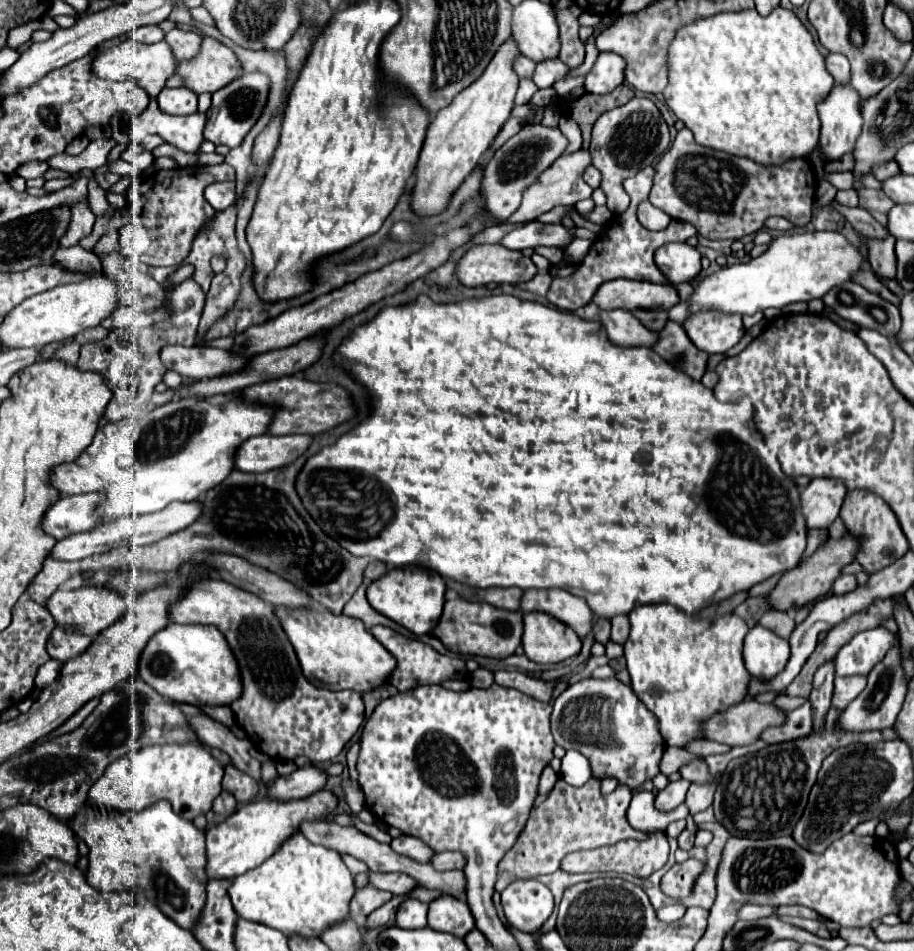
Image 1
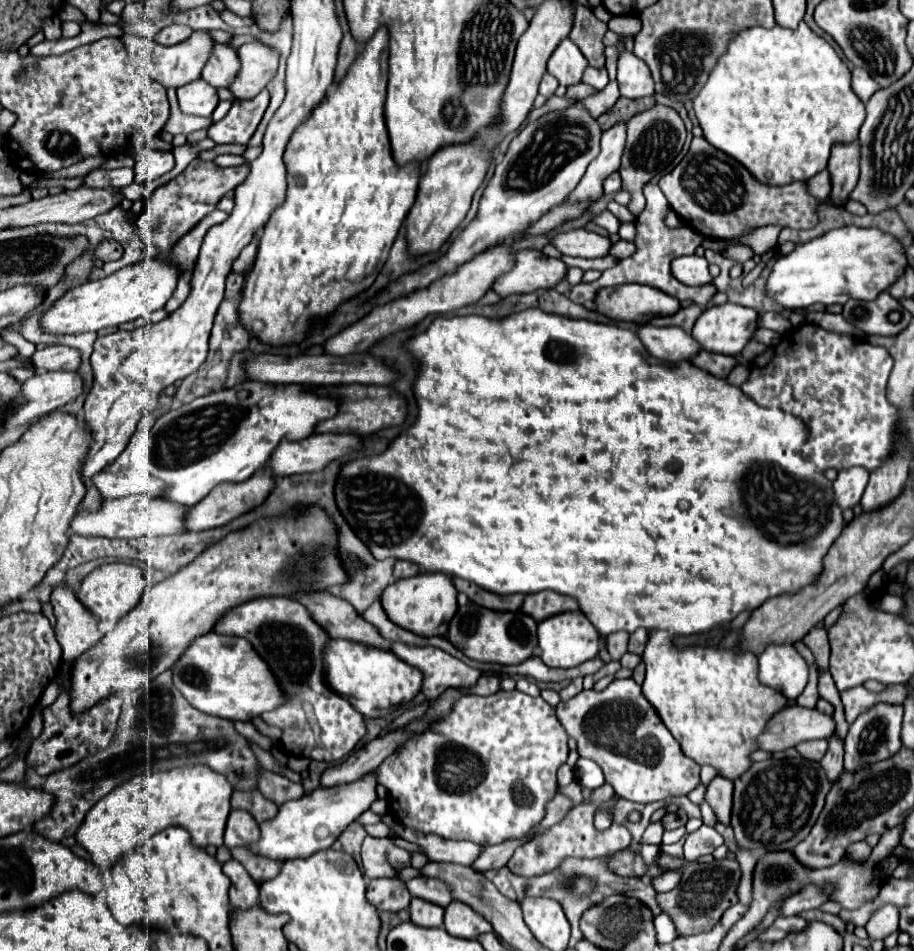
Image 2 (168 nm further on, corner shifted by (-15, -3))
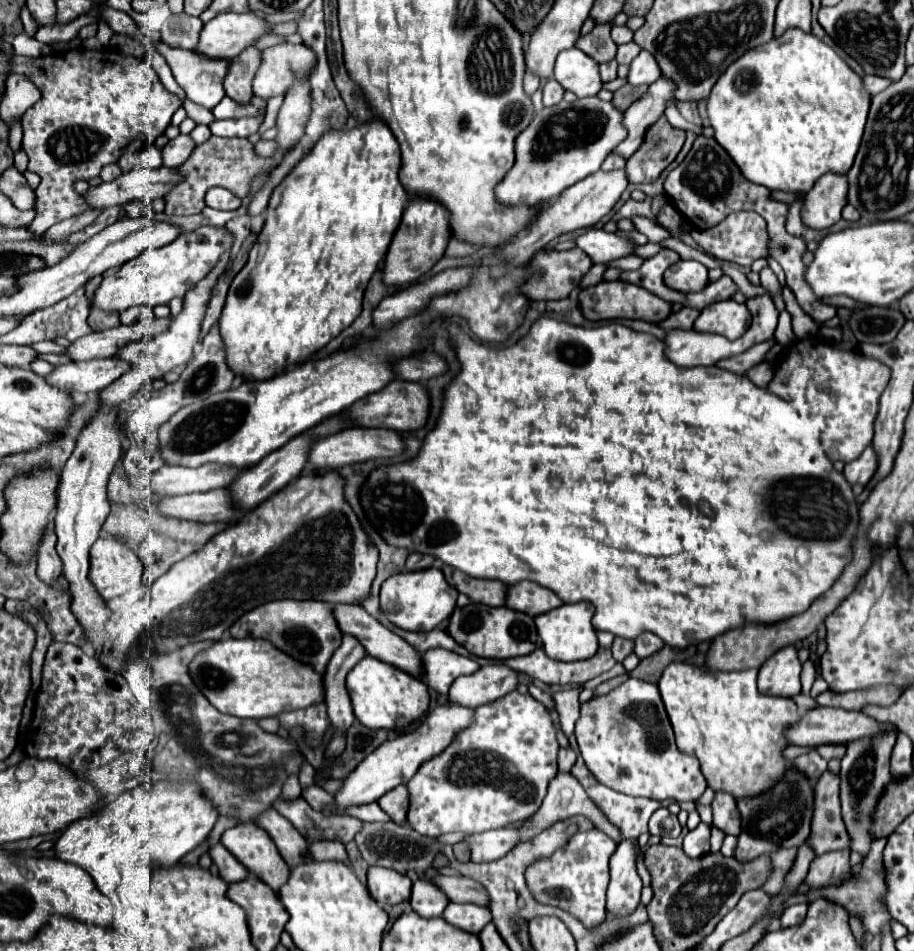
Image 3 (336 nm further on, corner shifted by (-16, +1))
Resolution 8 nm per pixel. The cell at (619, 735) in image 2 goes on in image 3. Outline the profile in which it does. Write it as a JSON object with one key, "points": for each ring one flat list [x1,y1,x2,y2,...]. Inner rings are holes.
{"points":[[628,678,624,684,620,684,612,692,608,692,604,696,596,696,588,702,582,702,580,718,576,720,576,742,578,742,580,754,586,762,586,766,594,774,594,778,616,792,622,792,628,796,644,796,644,798,652,798,652,800,660,800,660,802,662,800,696,802,708,786,700,772,700,762,694,756,682,754,676,748,672,724,668,720,668,714,664,710,656,684]]}

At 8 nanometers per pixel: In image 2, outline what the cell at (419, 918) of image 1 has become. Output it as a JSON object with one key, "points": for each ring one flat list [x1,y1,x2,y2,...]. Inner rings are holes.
{"points":[[413,898,409,910,411,910,411,920,415,924,419,924,419,926,435,928,435,926,443,924,443,908,433,904,433,902,427,902,427,900,421,900,421,898]]}

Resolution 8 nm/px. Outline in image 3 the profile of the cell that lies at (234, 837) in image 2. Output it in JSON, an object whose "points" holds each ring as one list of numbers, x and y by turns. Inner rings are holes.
{"points":[[248,822,228,828,220,842,272,890,278,890,288,880,288,864,280,856,276,844,266,830]]}

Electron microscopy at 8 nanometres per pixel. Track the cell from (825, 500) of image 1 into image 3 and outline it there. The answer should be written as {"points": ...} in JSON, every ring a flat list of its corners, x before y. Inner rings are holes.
{"points":[[872,446,866,448,858,460,852,460,844,466,844,478,848,480,848,484,866,486,874,476,874,472,876,472,876,454]]}

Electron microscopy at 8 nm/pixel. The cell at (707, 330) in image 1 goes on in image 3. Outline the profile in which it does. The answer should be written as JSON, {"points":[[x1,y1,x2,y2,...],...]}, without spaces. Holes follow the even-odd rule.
{"points":[[720,300,706,306,698,320,694,322,694,330,720,334,728,340,736,340,748,326,750,312,746,304,738,304,734,300]]}

